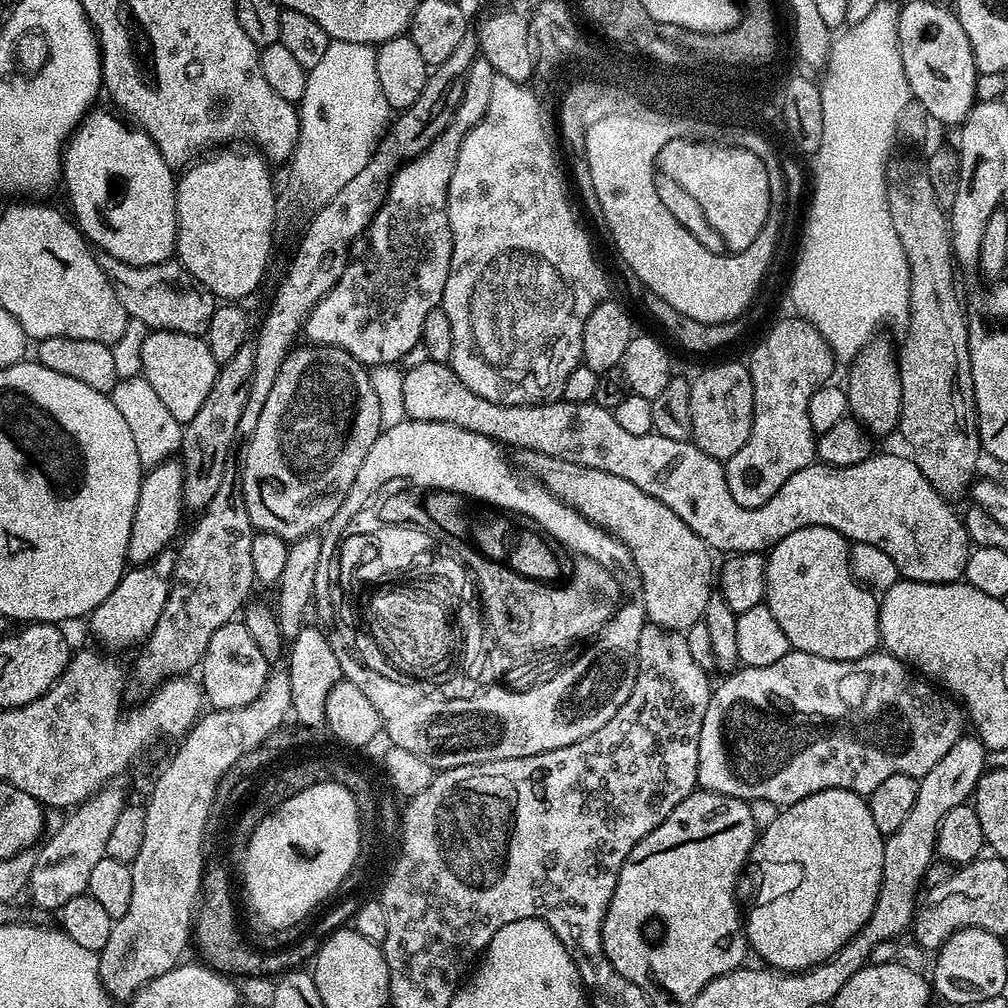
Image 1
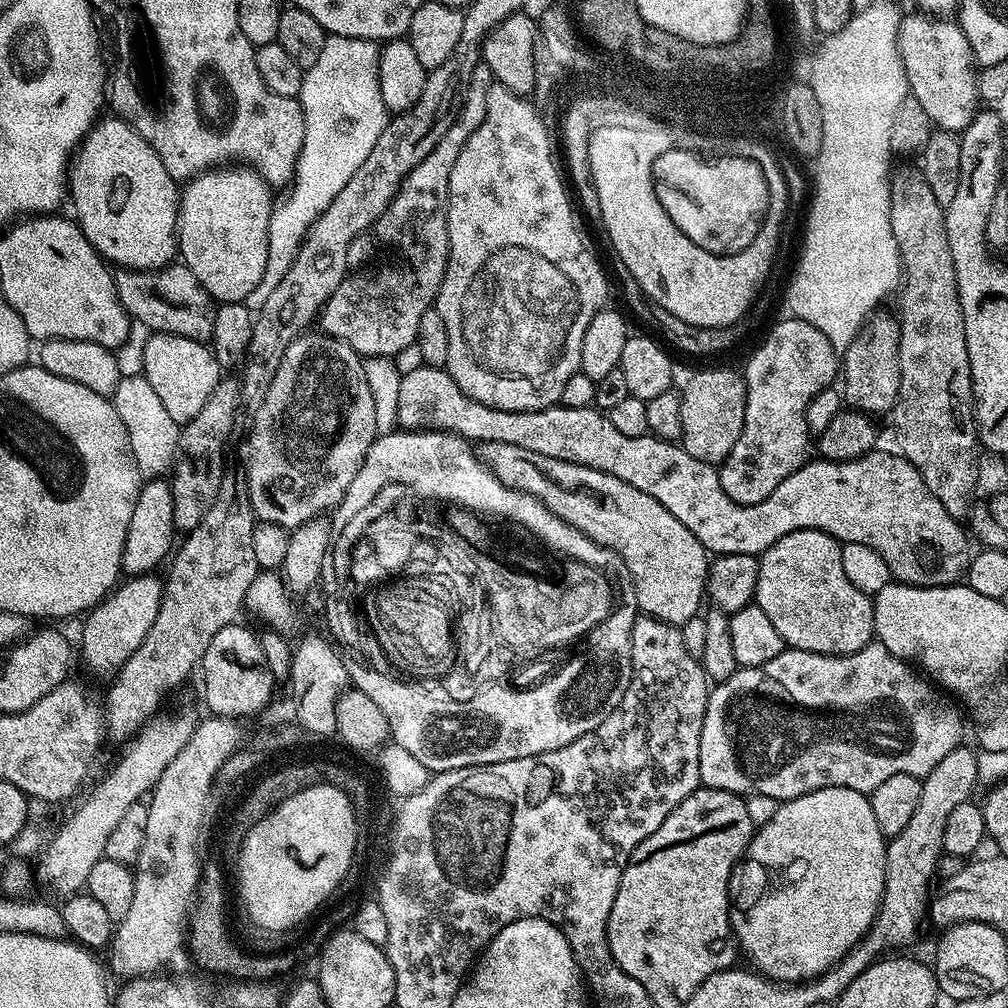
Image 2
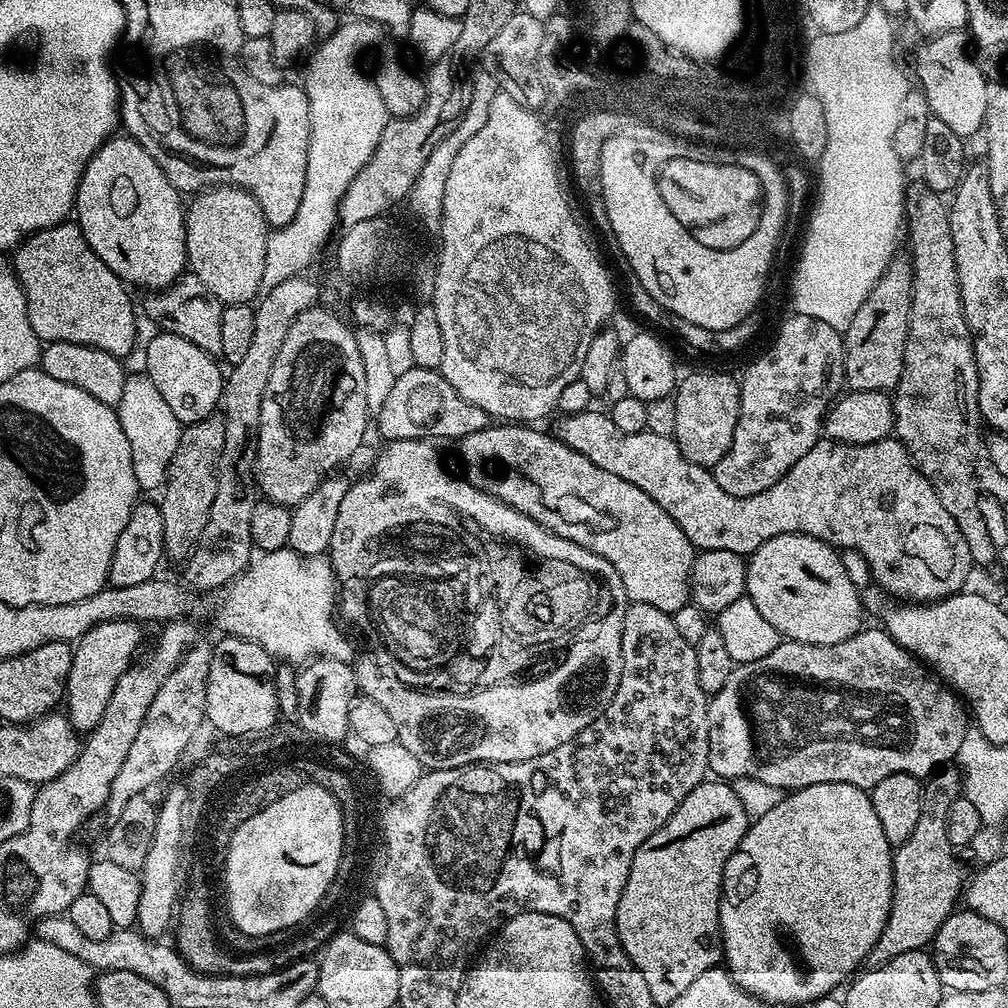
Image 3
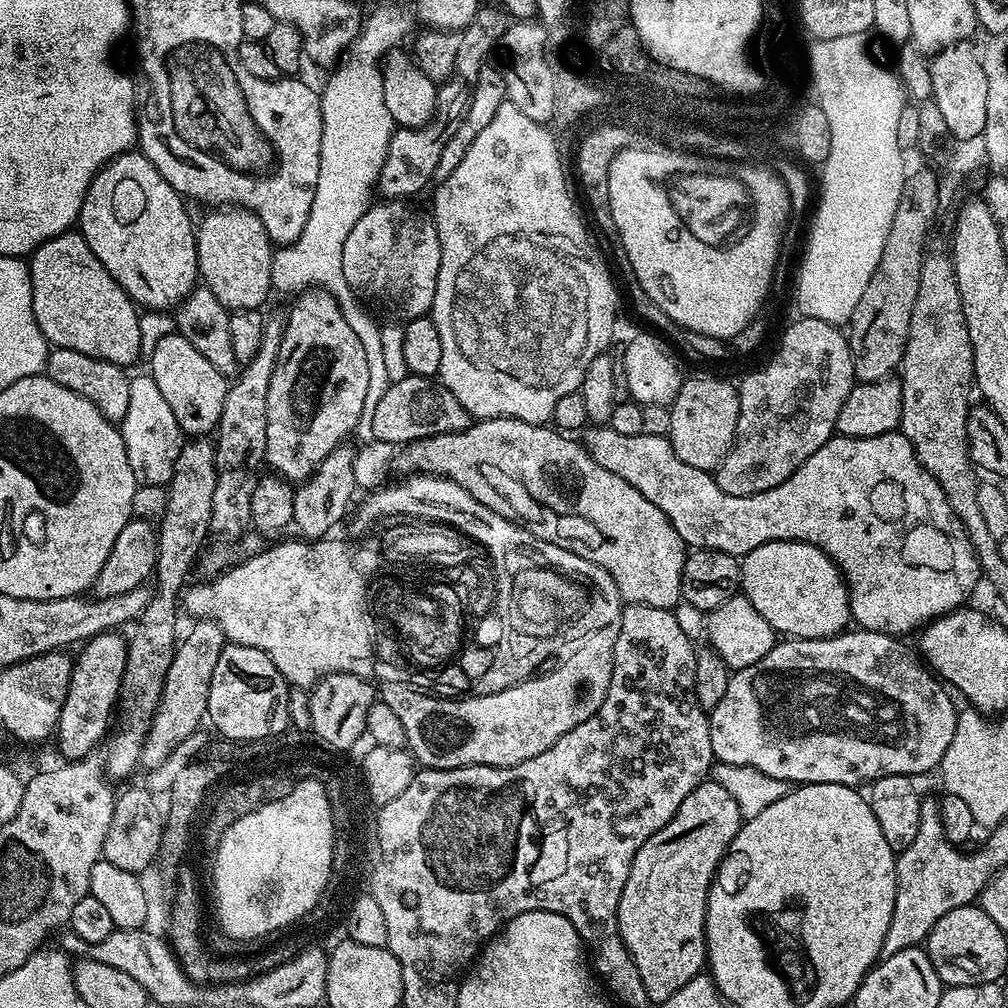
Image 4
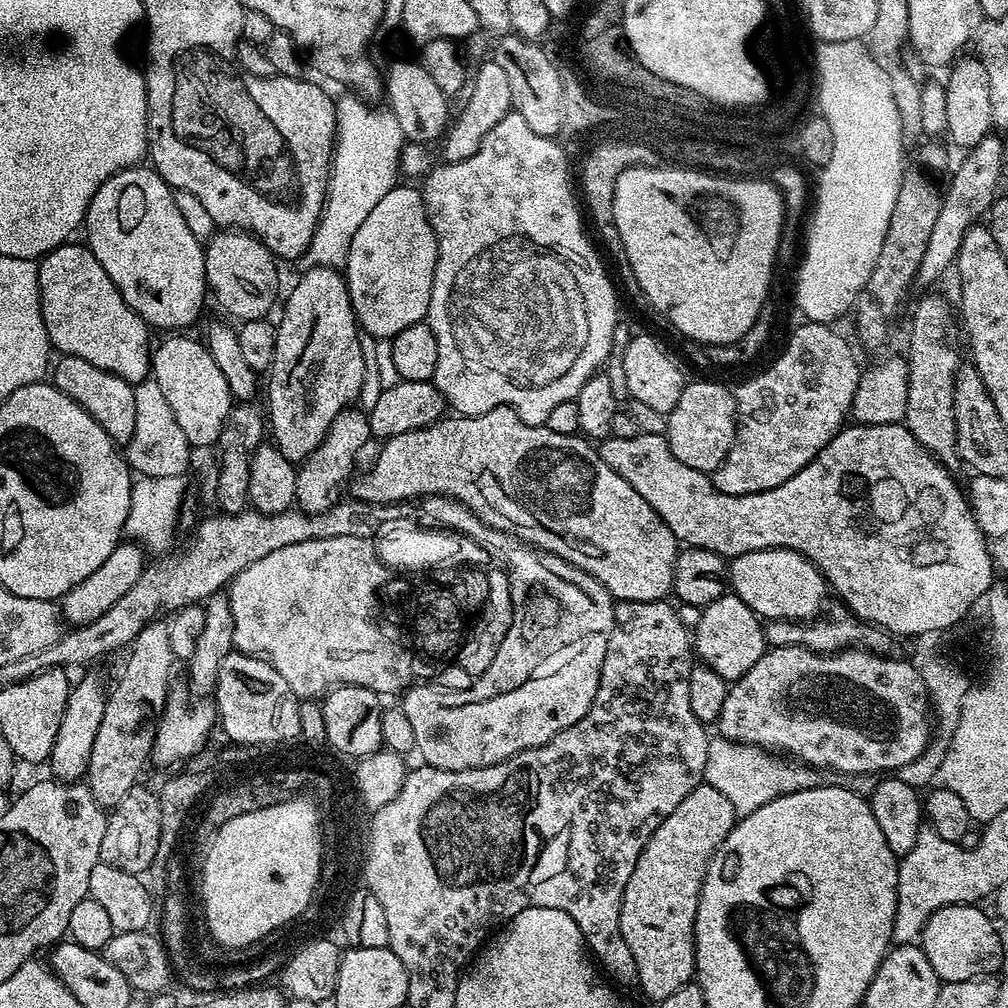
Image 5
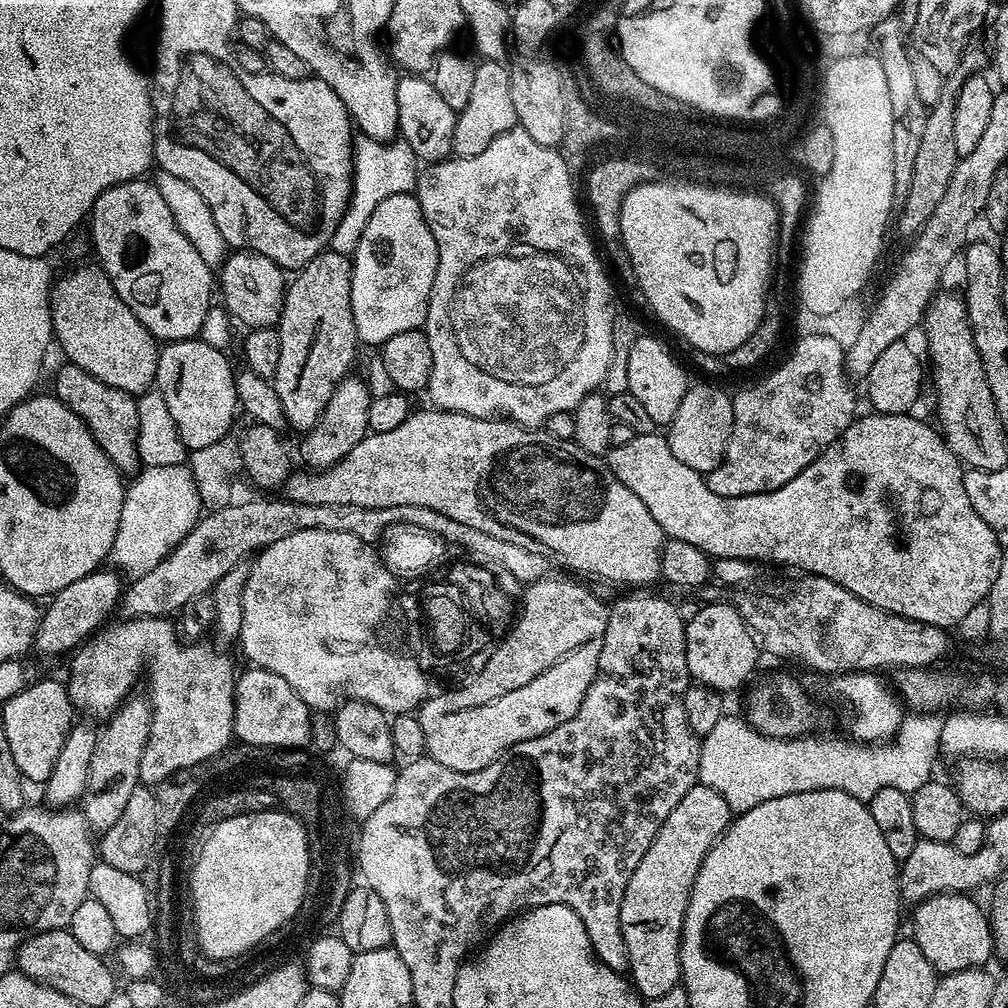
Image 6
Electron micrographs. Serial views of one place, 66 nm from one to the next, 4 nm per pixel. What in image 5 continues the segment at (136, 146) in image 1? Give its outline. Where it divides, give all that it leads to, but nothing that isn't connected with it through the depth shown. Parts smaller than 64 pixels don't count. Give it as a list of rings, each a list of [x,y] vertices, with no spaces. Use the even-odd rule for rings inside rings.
[[[123,168],[102,182],[84,215],[82,228],[88,231],[88,249],[96,255],[98,262],[102,262],[102,270],[110,274],[122,298],[126,298],[128,305],[143,318],[145,324],[153,329],[188,330],[199,318],[204,308],[204,295],[207,297],[210,292],[204,265],[205,245],[190,231],[190,226],[186,226],[186,218],[182,218],[182,210],[178,210],[176,205],[174,190],[155,168]]]

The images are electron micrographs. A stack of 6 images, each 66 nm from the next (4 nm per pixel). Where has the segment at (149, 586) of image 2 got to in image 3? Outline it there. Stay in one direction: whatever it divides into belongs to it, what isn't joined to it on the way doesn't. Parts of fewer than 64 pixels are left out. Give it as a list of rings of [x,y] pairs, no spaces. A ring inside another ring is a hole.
[[[134,620],[102,622],[90,629],[73,647],[66,681],[66,715],[77,733],[90,733],[98,722],[102,722],[102,713],[110,702],[110,694],[114,694],[118,678],[122,678],[134,663],[136,647],[140,644],[140,628],[141,625]]]

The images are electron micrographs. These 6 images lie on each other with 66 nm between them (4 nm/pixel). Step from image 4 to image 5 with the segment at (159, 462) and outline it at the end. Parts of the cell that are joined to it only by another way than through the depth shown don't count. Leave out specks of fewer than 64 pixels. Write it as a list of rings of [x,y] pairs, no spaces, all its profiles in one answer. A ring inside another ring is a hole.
[[[154,378],[143,380],[134,387],[134,438],[126,446],[128,467],[140,476],[168,478],[184,476],[194,455],[182,426],[174,419],[170,402],[162,395],[162,386]]]

